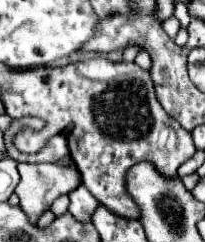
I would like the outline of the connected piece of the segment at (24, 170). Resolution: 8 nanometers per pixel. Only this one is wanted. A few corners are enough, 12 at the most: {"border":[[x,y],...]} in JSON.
{"border":[[18,163],[16,195],[32,225],[82,185],[74,165]]}

